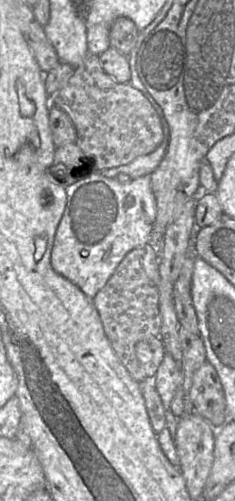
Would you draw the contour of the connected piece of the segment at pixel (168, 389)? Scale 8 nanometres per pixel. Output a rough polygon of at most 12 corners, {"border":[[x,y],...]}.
{"border":[[165,353],[154,384],[166,412],[183,388],[182,363]]}

